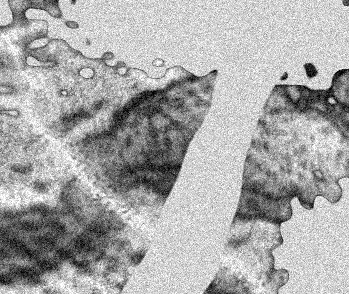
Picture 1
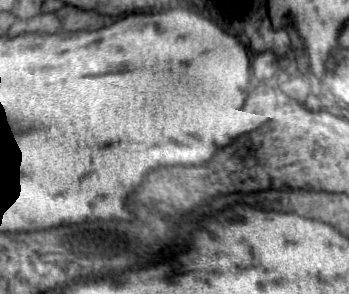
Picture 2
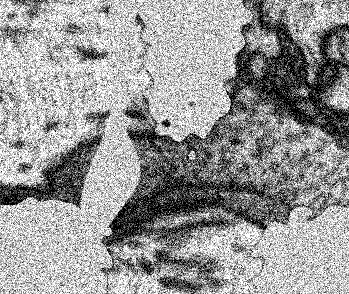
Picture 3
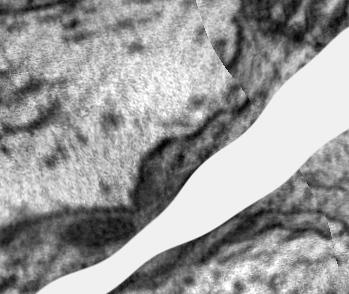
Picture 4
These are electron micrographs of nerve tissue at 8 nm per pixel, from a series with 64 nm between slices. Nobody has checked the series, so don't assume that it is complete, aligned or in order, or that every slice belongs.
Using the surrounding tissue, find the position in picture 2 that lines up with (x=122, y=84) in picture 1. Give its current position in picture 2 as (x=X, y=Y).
(x=201, y=120)

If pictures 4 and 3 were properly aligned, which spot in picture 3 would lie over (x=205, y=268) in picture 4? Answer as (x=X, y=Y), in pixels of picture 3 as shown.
(x=135, y=242)

